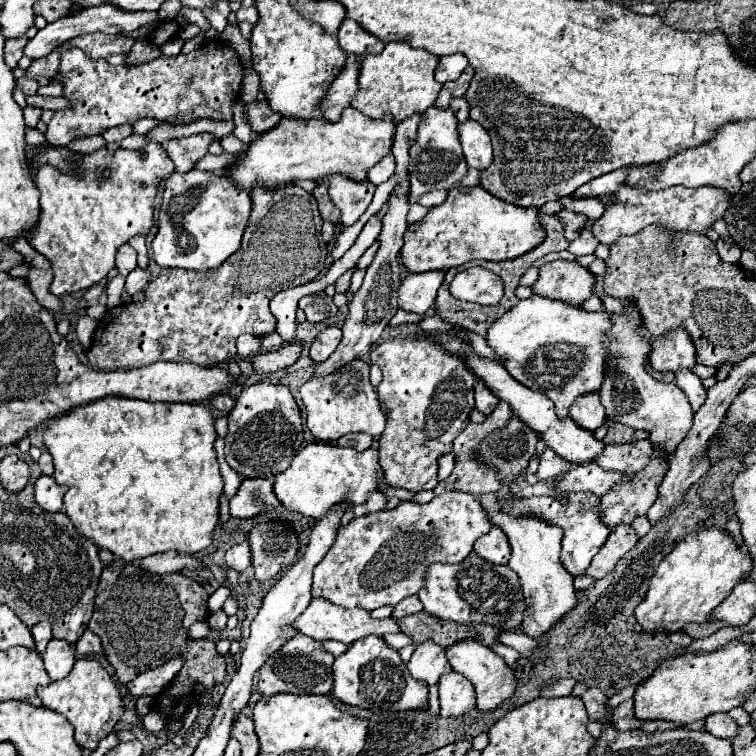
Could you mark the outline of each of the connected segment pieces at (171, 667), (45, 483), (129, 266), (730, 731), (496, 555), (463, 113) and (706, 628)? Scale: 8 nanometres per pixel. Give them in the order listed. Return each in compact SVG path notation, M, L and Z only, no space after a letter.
M174 657L172 661L168 661L156 669L148 669L148 671L140 673L132 683L128 683L128 689L136 699L142 695L156 697L176 677L176 673L182 669L182 665L184 665L182 657Z
M42 475L36 481L34 499L46 511L60 511L62 509L62 497L64 497L64 493L66 493L64 485L56 485L52 477Z
M122 245L116 255L116 269L122 277L126 277L136 267L136 251L130 245Z
M712 713L704 719L706 729L714 735L714 737L724 737L730 739L738 733L738 725L726 715L726 713Z
M492 527L484 537L480 537L480 541L474 543L474 551L492 563L504 565L510 557L510 543L500 527Z
M462 97L462 99L452 99L452 101L450 101L450 107L454 109L454 113L456 113L458 121L466 121L466 119L468 119L470 105L468 105L468 101L466 101L464 97Z
M722 621L702 623L701 625L688 623L688 625L684 625L684 627L682 627L682 631L684 631L684 633L688 633L692 639L702 639L702 637L708 637L708 635L716 633L716 631L722 627L724 627L724 623L722 623Z

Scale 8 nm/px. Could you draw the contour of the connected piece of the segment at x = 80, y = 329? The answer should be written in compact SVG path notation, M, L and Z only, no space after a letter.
M87 315L81 317L76 324L76 333L85 351L87 351L92 344L97 326L98 322Z

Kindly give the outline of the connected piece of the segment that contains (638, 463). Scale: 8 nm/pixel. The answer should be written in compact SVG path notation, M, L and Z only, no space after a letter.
M634 441L628 445L606 445L594 463L606 471L636 473L636 469L642 469L646 465L650 455L652 455L650 441Z

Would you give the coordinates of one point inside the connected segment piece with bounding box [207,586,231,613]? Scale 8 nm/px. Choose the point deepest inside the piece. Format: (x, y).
(216, 600)

